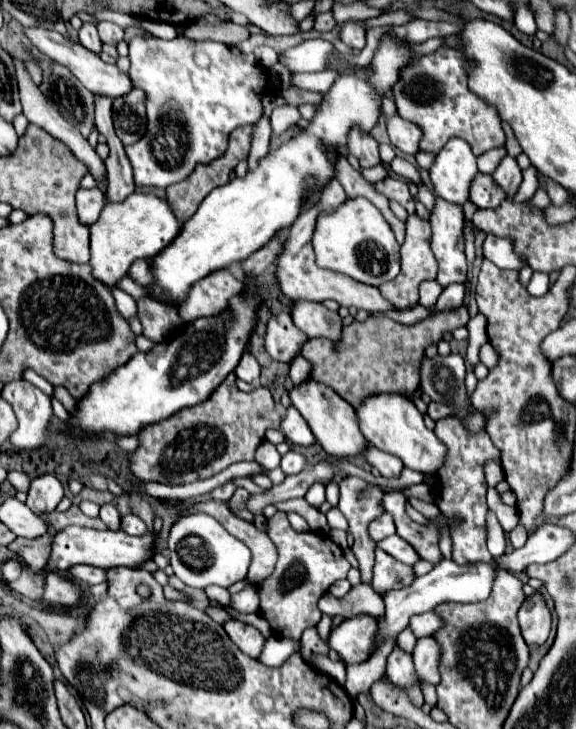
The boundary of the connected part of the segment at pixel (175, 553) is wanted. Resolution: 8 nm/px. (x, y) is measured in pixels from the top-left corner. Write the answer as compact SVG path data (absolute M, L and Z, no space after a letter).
M191 513L181 517L169 533L169 557L173 573L193 589L205 589L207 585L231 587L247 577L251 563L251 551L237 537L207 513Z

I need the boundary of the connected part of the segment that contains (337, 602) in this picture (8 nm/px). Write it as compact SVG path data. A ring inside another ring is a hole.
M355 585L351 589L351 593L347 593L345 597L337 599L331 593L323 595L319 601L319 609L329 615L329 617L355 617L355 615L371 615L375 621L379 621L385 615L385 606L382 598L371 585Z

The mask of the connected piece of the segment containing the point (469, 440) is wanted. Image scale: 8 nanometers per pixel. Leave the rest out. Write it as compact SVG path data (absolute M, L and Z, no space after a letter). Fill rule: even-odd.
M447 417L437 421L435 425L437 437L445 443L447 455L445 465L437 469L439 485L435 487L435 505L445 513L447 519L457 521L451 525L451 541L453 541L453 561L469 563L469 561L485 561L491 563L493 557L487 553L487 529L485 529L485 515L487 515L487 483L483 477L483 463L487 459L499 459L497 447L491 443L485 427L477 433L469 433L459 417Z

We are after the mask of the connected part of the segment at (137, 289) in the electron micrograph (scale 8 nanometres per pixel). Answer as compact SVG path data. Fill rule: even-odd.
M123 277L121 281L117 281L117 287L123 289L123 291L127 291L127 293L129 293L131 297L135 297L135 299L147 297L147 291L145 291L141 285L137 285L133 279L129 279L129 277Z

